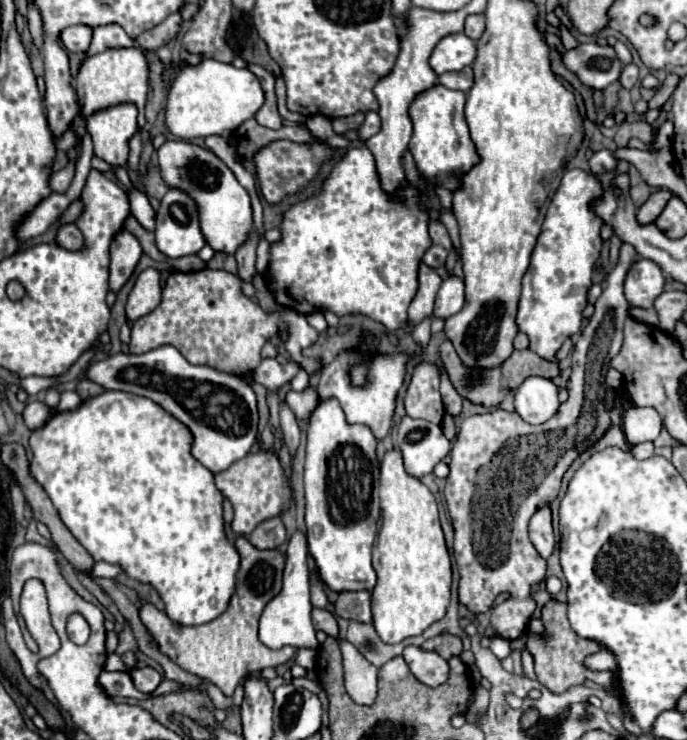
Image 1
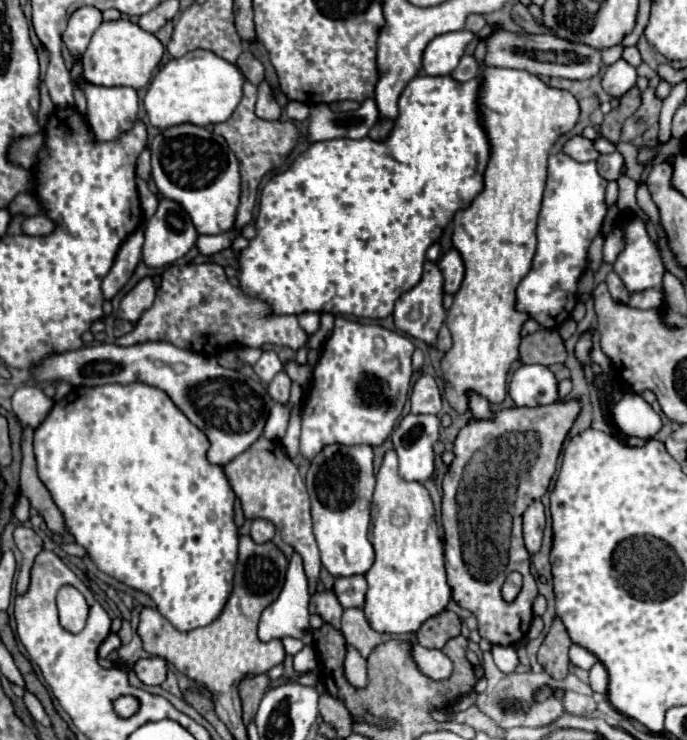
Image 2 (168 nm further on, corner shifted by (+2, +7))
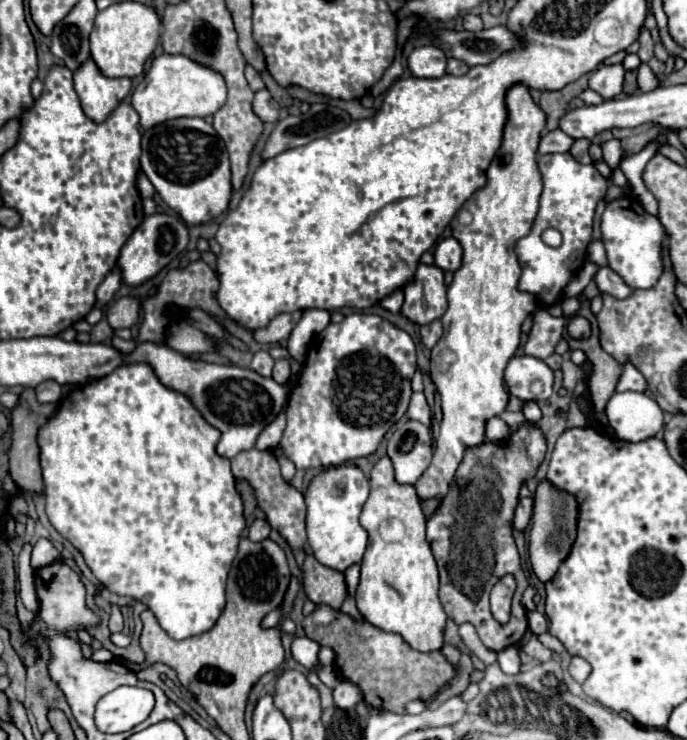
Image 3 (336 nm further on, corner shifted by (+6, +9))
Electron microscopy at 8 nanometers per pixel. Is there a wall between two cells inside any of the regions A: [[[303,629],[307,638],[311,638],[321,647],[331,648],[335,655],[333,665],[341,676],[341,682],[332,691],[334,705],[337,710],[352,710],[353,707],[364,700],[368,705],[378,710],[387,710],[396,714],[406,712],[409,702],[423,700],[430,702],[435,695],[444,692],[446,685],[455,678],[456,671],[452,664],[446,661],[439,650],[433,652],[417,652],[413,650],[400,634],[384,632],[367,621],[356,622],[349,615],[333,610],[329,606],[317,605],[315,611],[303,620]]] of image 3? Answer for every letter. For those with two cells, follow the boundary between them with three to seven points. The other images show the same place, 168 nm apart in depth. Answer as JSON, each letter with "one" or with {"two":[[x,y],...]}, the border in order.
{"A":{"two":[[341,679],[346,679],[353,684],[360,691],[363,699]]}}

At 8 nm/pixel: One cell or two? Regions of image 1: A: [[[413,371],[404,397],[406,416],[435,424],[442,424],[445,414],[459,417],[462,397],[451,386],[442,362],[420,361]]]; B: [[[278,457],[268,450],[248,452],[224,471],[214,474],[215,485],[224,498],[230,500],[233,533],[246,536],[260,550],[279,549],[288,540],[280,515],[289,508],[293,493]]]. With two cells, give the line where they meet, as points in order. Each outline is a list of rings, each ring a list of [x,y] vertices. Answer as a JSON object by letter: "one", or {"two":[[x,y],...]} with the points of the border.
{"A":{"two":[[437,363],[441,373],[439,392],[445,413]]},"B":{"two":[[279,516],[274,515],[263,520],[247,537]]}}

